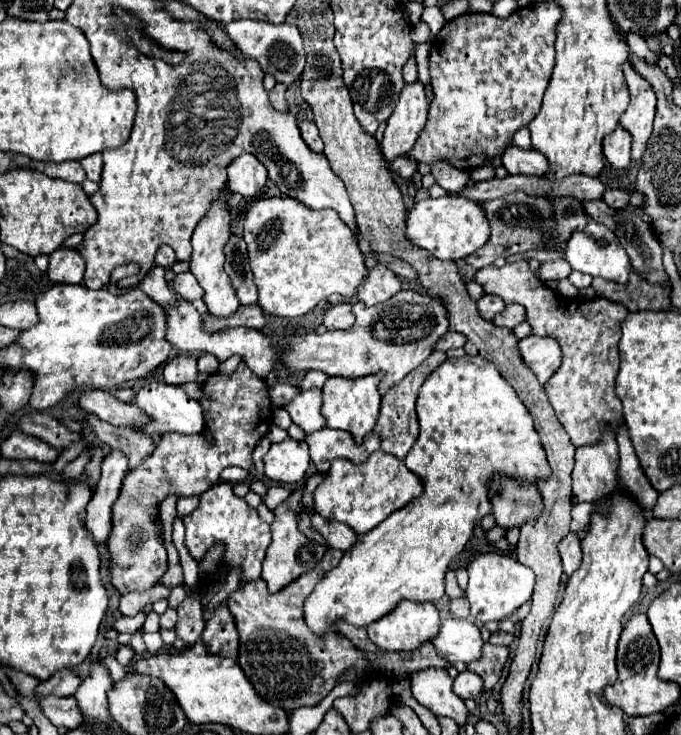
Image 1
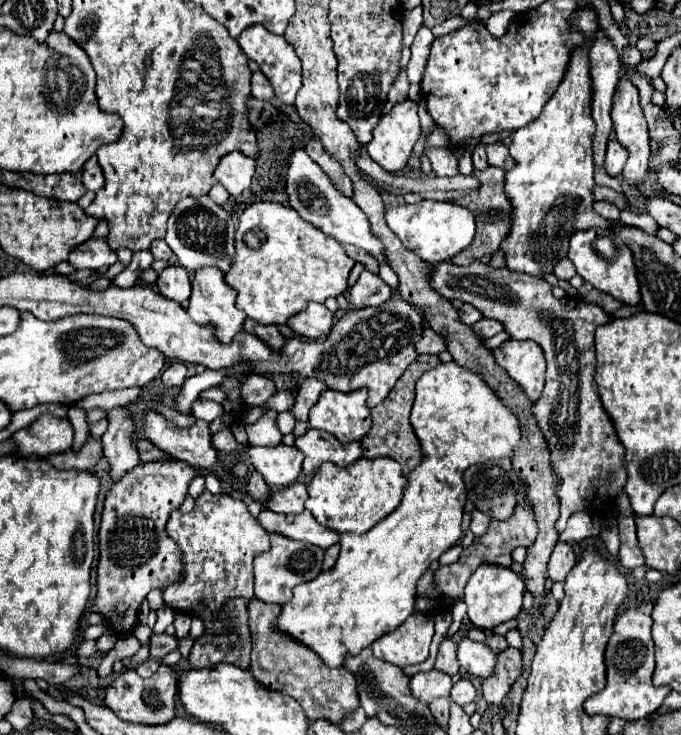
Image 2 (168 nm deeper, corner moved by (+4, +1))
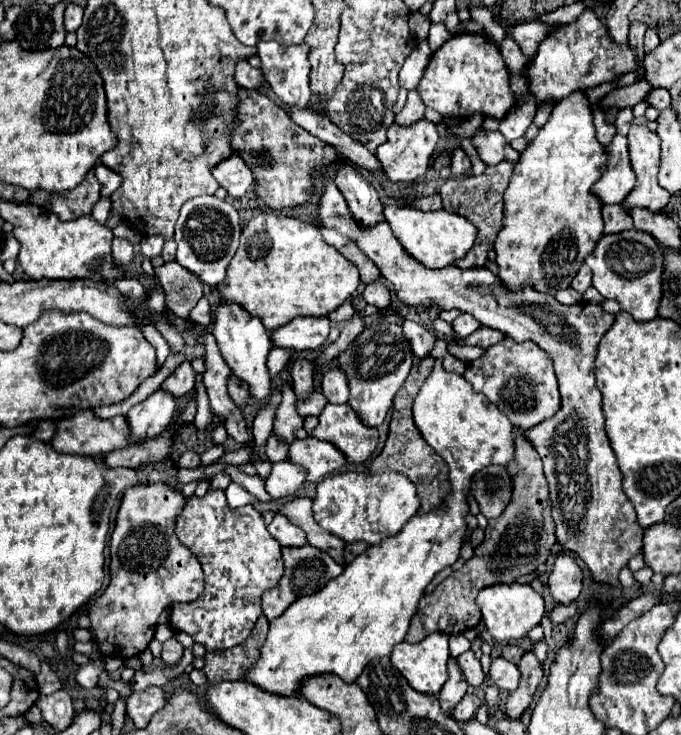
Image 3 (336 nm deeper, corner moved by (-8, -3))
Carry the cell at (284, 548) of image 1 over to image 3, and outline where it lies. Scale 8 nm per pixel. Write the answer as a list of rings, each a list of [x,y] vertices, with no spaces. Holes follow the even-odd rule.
[[[310,544],[306,546],[298,546],[298,548],[282,548],[282,558],[284,558],[284,574],[278,582],[278,586],[274,590],[268,590],[266,594],[262,594],[262,608],[268,620],[278,618],[280,614],[284,614],[284,610],[296,602],[300,596],[312,594],[320,588],[324,588],[332,578],[340,576],[340,572],[344,570],[342,564],[338,564],[336,560],[332,560],[328,556],[328,552],[322,552],[318,548],[312,548]]]

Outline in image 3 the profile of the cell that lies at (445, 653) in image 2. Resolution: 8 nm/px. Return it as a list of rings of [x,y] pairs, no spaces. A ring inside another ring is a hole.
[[[472,650],[462,652],[456,660],[458,660],[458,666],[460,666],[460,670],[464,672],[466,682],[468,682],[470,686],[480,686],[480,684],[484,682],[482,666],[480,666],[480,662],[474,658],[474,652],[472,652]]]

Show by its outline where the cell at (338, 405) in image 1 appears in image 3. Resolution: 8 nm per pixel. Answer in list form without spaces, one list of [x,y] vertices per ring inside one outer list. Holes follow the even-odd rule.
[[[326,404],[326,408],[322,410],[322,414],[318,418],[320,418],[320,424],[312,432],[312,436],[320,438],[320,440],[326,440],[326,442],[332,442],[338,450],[344,452],[348,462],[364,462],[376,450],[378,430],[364,426],[360,416],[350,408],[350,404],[336,404],[336,406]]]

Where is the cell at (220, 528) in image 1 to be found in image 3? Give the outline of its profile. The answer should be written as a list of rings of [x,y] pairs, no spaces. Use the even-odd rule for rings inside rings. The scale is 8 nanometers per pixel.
[[[208,490],[204,498],[190,496],[186,500],[184,510],[178,514],[178,520],[176,520],[176,536],[200,560],[204,576],[206,576],[204,578],[206,586],[202,596],[196,598],[194,602],[172,606],[170,626],[174,630],[182,630],[190,634],[196,642],[204,644],[208,652],[226,650],[244,642],[250,636],[258,616],[262,614],[262,602],[260,602],[262,592],[266,588],[276,586],[282,576],[282,554],[280,554],[282,546],[266,530],[262,514],[252,504],[234,510],[226,504],[226,496],[222,490]]]

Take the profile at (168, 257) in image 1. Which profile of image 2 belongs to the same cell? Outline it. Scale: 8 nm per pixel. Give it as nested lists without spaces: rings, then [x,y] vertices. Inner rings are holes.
[[[154,240],[150,250],[152,250],[152,254],[154,254],[156,260],[166,260],[168,262],[172,258],[172,250],[170,250],[170,246],[164,240]]]

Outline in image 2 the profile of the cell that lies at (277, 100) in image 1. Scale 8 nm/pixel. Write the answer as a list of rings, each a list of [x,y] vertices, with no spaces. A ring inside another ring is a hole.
[[[260,70],[252,74],[250,86],[252,86],[252,96],[254,98],[260,98],[260,100],[272,100],[274,98],[274,90],[272,90],[272,86],[268,84],[266,76]]]

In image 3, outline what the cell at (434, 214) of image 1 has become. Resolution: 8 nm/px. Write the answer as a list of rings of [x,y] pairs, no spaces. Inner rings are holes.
[[[386,206],[384,218],[390,224],[394,236],[400,240],[404,250],[422,262],[428,268],[444,268],[454,264],[456,260],[464,258],[468,250],[474,246],[476,240],[476,226],[456,212],[436,210],[436,212],[422,212],[412,206]]]

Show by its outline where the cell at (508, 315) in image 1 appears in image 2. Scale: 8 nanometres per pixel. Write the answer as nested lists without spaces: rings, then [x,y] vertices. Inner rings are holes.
[[[480,318],[476,324],[472,324],[472,332],[480,338],[492,338],[494,334],[502,332],[502,324],[498,320],[490,320],[490,318]]]

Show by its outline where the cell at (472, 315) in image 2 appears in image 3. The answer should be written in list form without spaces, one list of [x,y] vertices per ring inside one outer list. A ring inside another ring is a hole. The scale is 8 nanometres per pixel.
[[[460,314],[454,322],[452,322],[452,328],[454,328],[454,332],[456,332],[456,336],[460,336],[460,338],[466,338],[466,336],[470,336],[474,330],[478,330],[482,324],[474,318],[474,316],[470,316],[470,314]]]

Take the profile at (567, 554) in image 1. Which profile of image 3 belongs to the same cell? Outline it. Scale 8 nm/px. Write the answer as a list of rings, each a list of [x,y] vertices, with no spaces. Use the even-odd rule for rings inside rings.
[[[568,552],[558,554],[552,574],[548,578],[548,588],[554,600],[560,604],[568,604],[580,596],[582,568],[576,564],[576,560]]]

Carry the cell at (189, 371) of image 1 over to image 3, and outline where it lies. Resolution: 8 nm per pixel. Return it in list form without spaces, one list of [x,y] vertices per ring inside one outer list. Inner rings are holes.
[[[184,362],[176,368],[176,372],[172,376],[168,376],[164,382],[162,382],[162,390],[172,394],[174,398],[178,396],[184,396],[188,392],[194,390],[194,380],[196,380],[196,372],[192,370],[190,362]]]

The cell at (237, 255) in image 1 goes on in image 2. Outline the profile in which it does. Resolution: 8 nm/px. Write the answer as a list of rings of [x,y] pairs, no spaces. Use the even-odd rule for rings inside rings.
[[[208,196],[184,198],[176,204],[176,210],[172,210],[172,216],[168,218],[168,232],[164,240],[176,254],[178,264],[186,270],[196,272],[198,262],[208,262],[208,266],[228,272],[234,262],[234,232],[236,224],[232,216]]]

